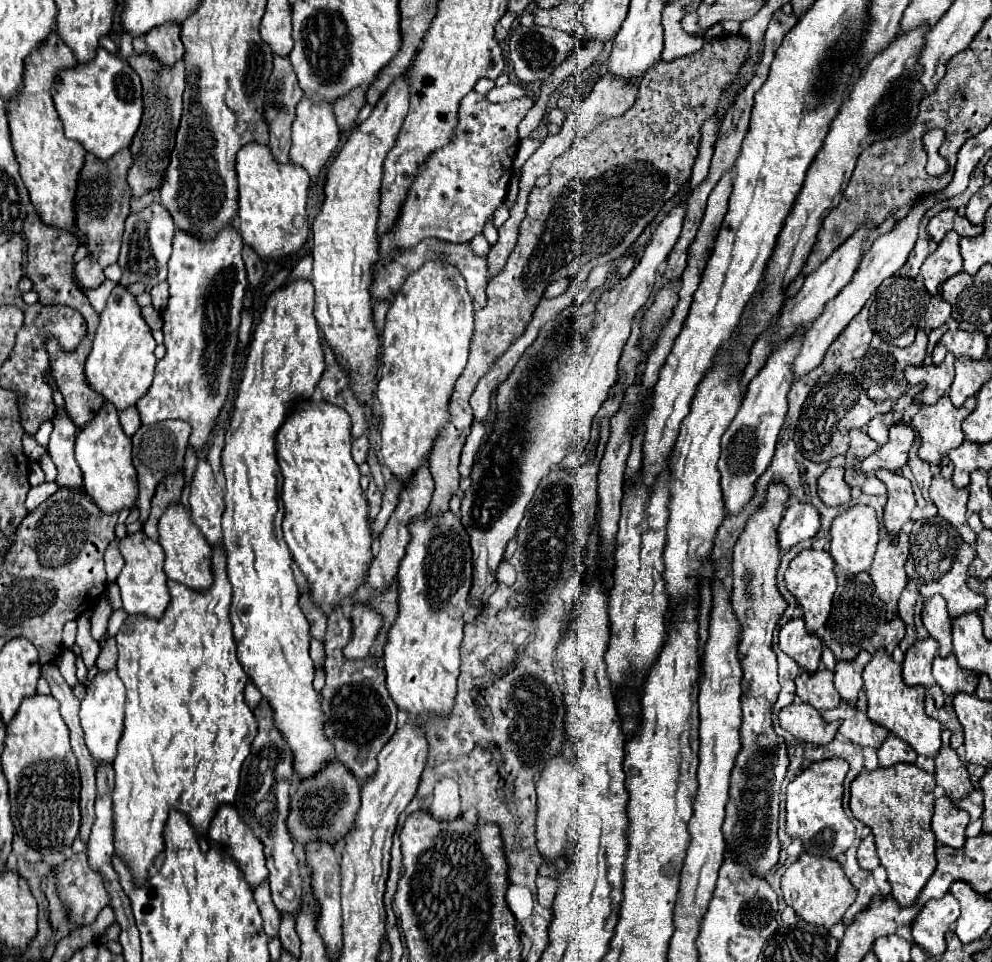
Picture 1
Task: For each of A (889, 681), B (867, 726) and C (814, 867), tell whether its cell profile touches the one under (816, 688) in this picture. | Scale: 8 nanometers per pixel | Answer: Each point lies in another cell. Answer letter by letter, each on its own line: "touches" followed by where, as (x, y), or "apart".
A: apart
B: touches (833, 708)
C: apart

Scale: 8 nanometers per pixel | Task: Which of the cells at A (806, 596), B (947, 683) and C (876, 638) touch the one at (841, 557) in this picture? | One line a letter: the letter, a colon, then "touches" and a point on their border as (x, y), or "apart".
A: touches (833, 566)
B: apart
C: touches (854, 575)

